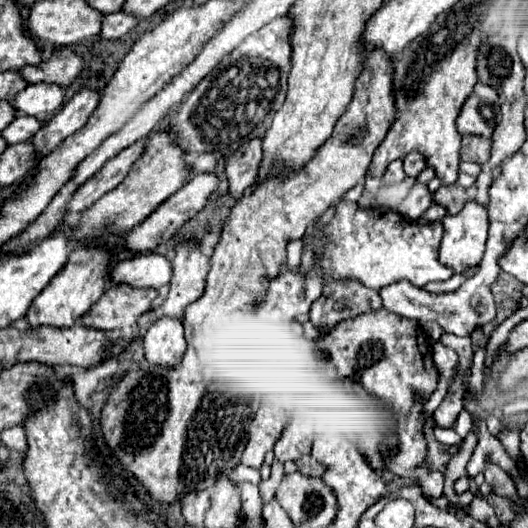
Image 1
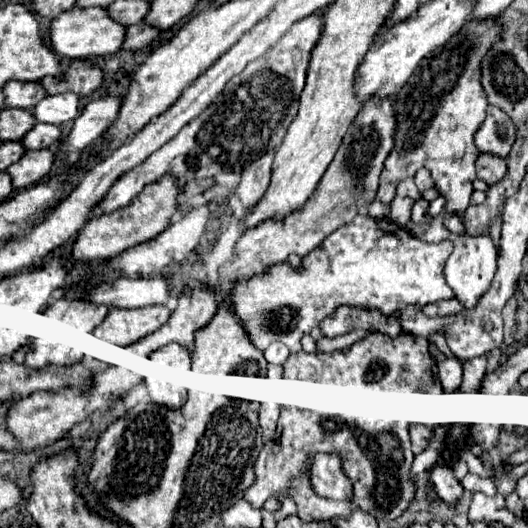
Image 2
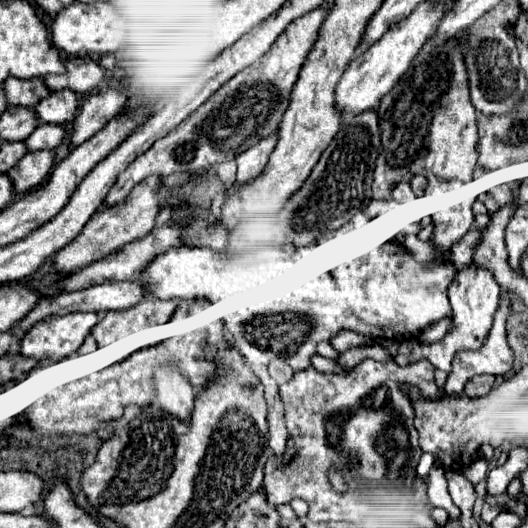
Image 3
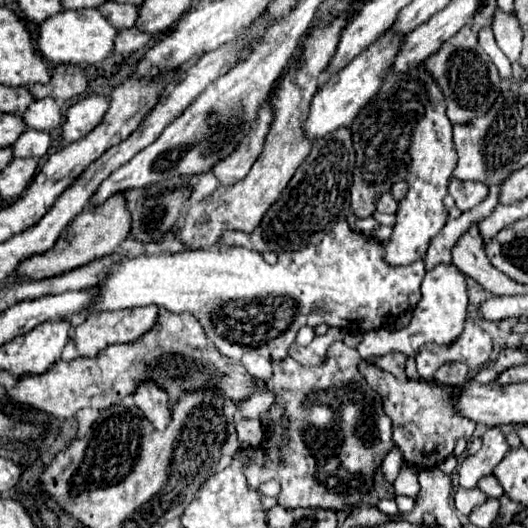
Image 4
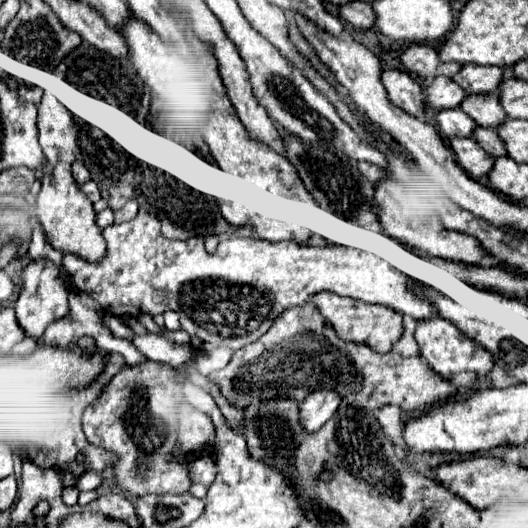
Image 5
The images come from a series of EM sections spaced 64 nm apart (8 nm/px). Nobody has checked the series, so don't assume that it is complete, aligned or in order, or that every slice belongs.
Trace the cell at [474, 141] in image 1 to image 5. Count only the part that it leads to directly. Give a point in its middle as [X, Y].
[16, 182]

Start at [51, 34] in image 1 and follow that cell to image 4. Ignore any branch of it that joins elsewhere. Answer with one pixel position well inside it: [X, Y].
[85, 36]

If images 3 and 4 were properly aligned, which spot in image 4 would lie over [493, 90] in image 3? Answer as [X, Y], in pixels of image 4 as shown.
[472, 101]

